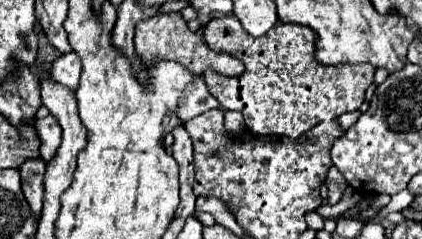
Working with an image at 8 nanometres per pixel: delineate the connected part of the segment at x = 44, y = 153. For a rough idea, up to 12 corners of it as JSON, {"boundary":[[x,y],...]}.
{"boundary":[[55,116],[35,120],[41,158],[51,162],[61,146]]}

